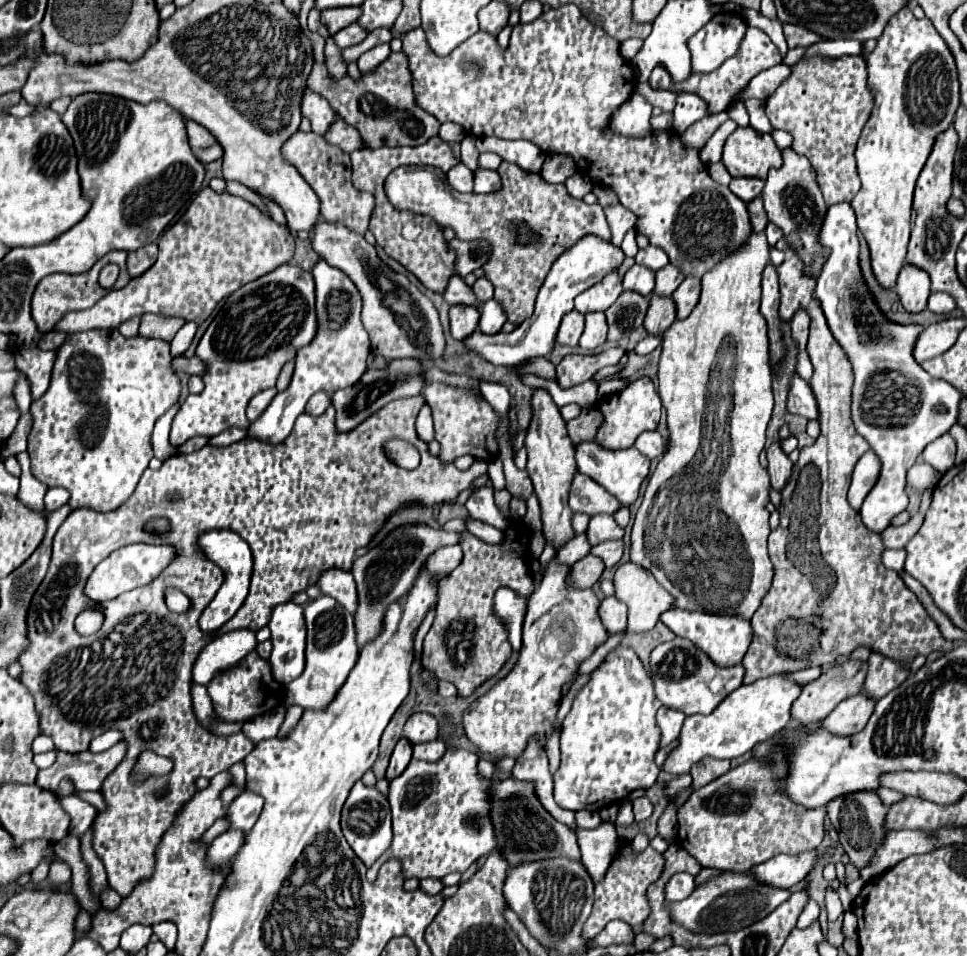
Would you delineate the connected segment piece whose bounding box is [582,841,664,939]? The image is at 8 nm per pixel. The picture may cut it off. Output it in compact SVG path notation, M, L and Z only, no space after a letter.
M626 841L626 847L620 847L620 851L614 855L604 879L596 883L596 893L594 893L596 909L592 911L592 915L586 919L582 927L584 939L594 939L606 927L606 923L614 919L622 919L624 923L632 927L642 925L652 913L648 897L646 897L646 889L650 883L654 883L660 877L662 869L664 869L664 859L658 851L648 847L646 851L636 853L630 847L630 841Z

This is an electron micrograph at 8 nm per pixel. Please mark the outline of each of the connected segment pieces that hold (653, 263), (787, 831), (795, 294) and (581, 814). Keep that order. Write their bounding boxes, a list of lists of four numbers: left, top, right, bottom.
[[636,245,668,271],[678,747,826,871],[742,255,950,685],[576,811,602,829]]

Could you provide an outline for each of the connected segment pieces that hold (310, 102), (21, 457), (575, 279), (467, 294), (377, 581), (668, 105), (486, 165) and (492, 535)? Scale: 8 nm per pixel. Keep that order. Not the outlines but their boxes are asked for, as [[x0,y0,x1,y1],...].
[[302,91,336,135],[16,451,48,509],[464,235,624,377],[444,275,480,307],[352,525,460,647],[636,83,676,111],[480,153,502,169],[466,517,504,545]]

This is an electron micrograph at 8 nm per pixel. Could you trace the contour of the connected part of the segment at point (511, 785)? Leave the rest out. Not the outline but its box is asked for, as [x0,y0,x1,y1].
[492,779,580,867]

